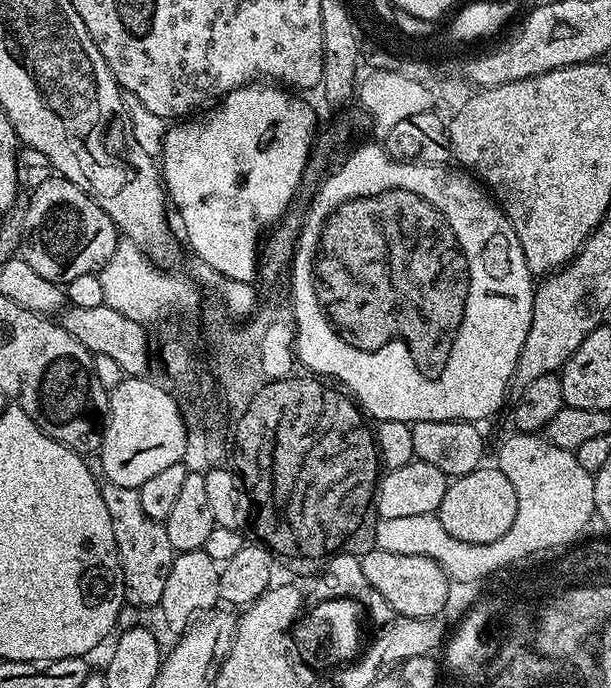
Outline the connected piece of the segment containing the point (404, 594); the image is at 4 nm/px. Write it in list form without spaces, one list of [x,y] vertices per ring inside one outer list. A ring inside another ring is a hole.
[[[374,547],[372,551],[360,556],[360,569],[382,598],[398,614],[403,616],[426,616],[436,618],[448,604],[448,575],[430,558],[422,558],[418,554],[390,554],[386,550]]]

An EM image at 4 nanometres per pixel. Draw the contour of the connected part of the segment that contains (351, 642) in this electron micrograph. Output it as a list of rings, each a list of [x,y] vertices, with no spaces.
[[[352,597],[320,600],[316,604],[297,617],[290,635],[297,659],[302,664],[304,662],[316,670],[326,672],[349,663],[359,655],[363,641],[364,609]]]

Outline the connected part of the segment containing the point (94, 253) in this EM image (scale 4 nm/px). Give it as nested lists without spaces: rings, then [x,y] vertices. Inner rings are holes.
[[[52,174],[48,180],[42,182],[37,188],[31,189],[28,200],[28,209],[23,209],[23,224],[21,226],[21,244],[19,255],[31,266],[37,274],[42,274],[55,284],[66,286],[81,274],[98,273],[100,268],[106,266],[110,256],[114,254],[118,241],[116,223],[74,182],[59,174]]]

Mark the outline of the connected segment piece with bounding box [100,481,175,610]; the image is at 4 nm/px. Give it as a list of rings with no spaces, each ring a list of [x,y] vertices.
[[[103,481],[100,484],[100,493],[113,527],[120,573],[123,576],[125,603],[138,610],[159,607],[175,556],[163,523],[146,518],[145,511],[142,510],[139,489]]]

